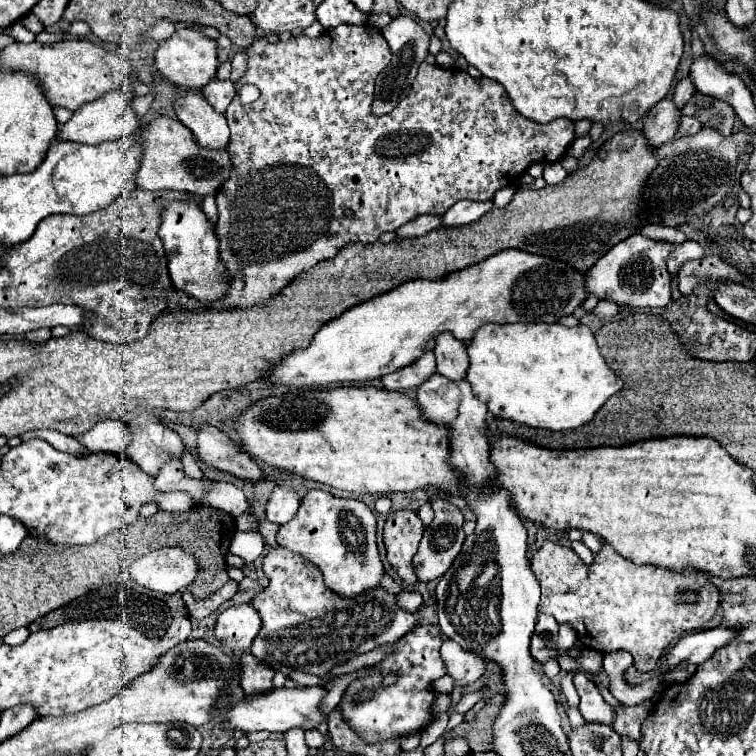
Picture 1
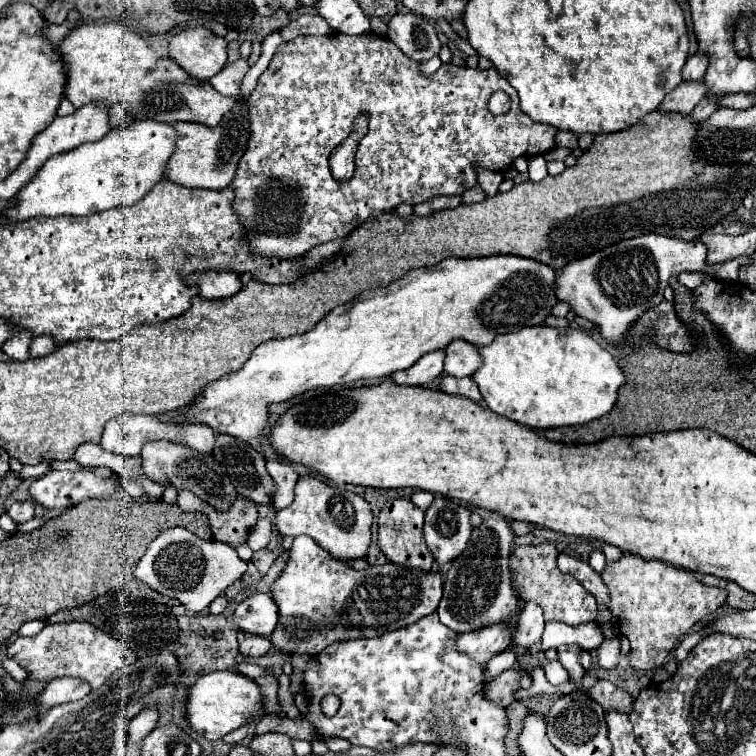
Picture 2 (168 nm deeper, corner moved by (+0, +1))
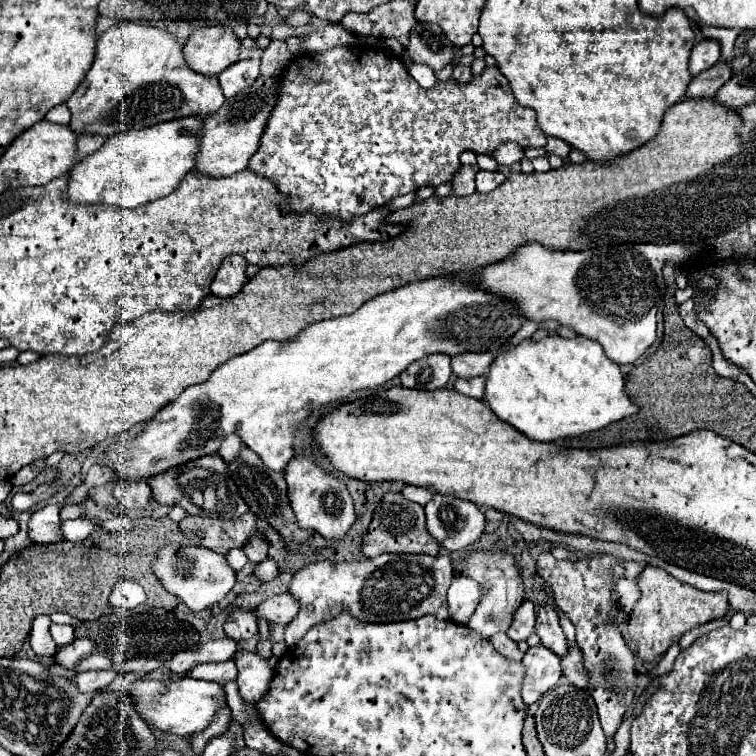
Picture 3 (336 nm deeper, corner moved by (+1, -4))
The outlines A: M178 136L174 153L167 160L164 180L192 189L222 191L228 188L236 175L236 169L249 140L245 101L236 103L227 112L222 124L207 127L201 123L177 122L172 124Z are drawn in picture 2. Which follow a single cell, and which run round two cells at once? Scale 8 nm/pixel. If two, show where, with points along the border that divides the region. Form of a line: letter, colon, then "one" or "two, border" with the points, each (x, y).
A: one

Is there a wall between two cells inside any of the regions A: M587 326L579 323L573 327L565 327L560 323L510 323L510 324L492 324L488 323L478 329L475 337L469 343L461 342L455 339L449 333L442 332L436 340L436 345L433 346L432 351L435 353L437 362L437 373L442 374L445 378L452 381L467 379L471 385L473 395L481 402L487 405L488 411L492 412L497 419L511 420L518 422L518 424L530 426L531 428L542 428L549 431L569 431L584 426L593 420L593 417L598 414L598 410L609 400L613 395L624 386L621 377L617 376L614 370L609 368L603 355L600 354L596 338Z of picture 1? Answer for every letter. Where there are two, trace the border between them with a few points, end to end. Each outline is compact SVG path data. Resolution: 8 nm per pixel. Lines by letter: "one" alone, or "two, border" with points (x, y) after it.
A: two, border (468, 343), (466, 345), (466, 354), (469, 359), (469, 365), (466, 369), (466, 378)

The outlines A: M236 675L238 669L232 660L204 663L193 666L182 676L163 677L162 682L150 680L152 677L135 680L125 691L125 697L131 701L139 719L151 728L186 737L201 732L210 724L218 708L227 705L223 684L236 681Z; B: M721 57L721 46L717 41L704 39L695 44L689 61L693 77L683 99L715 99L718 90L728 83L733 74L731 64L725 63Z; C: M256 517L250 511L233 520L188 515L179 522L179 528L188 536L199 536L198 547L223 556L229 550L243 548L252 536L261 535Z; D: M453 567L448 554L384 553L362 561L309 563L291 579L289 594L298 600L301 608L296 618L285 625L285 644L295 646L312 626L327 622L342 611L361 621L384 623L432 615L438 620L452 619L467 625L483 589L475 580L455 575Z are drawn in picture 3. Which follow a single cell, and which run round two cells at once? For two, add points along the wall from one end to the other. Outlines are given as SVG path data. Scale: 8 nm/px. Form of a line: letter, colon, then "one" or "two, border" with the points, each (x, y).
A: two, border (182, 676), (216, 681), (222, 685)
B: two, border (720, 60), (706, 69), (693, 76)
C: one
D: two, border (455, 575), (451, 579), (451, 584), (446, 593), (451, 618)

